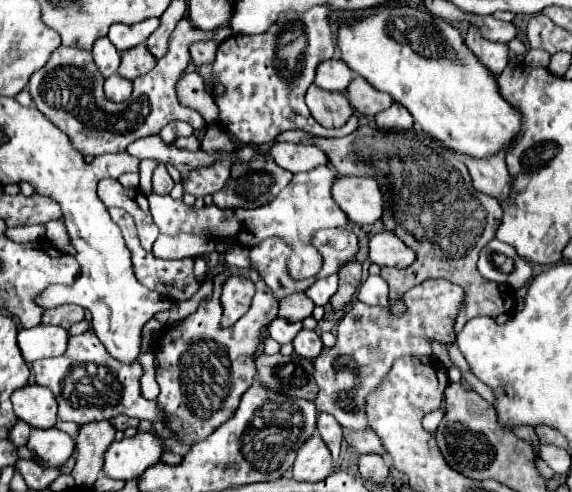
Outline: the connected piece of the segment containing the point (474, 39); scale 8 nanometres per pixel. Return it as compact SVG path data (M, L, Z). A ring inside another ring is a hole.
M469 28L467 32L467 48L479 58L479 62L483 62L483 66L493 74L499 76L509 60L509 50L505 48L505 44L495 44L485 40L477 28Z

